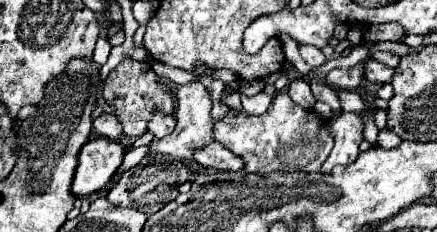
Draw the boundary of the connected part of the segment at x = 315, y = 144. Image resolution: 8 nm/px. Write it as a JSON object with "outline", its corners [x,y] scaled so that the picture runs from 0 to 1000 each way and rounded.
{"outline":[[[641,392],[627,409],[618,470],[590,504],[572,504],[526,470],[517,504],[490,530],[490,608],[508,616],[517,642],[545,668],[558,694],[563,746],[723,746],[746,694],[764,608],[746,530],[751,522],[723,496],[719,470],[682,461],[654,392]]]}

